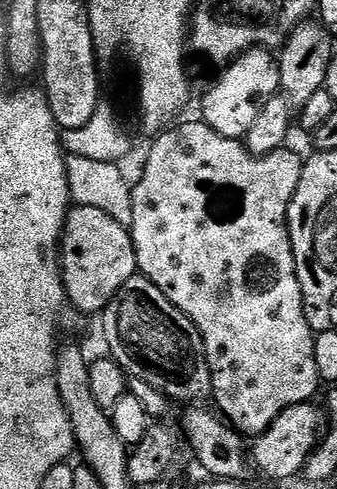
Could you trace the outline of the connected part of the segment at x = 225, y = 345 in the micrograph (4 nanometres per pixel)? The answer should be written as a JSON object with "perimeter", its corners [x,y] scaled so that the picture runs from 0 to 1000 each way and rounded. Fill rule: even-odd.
{"perimeter":[[[599,245],[543,249],[510,266],[493,266],[487,264],[469,276],[475,282],[451,294],[412,374],[401,372],[389,382],[395,454],[383,468],[401,509],[401,542],[409,558],[439,569],[528,634],[549,638],[549,646],[561,646],[561,654],[573,654],[573,663],[591,675],[626,763],[626,806],[650,828],[638,828],[647,845],[697,879],[733,892],[736,888],[766,892],[804,873],[810,859],[822,859],[822,851],[834,851],[846,834],[869,834],[869,826],[926,820],[938,812],[932,806],[944,802],[947,789],[953,791],[935,734],[935,683],[911,661],[899,636],[899,599],[893,581],[881,573],[864,476],[852,472],[852,436],[881,393],[881,376],[893,368],[902,325],[884,323],[864,303],[813,307],[795,315],[742,315],[718,288],[632,270],[632,262],[620,262]]]}

